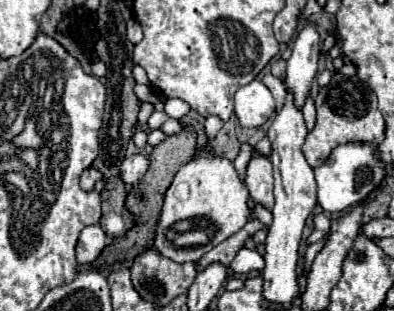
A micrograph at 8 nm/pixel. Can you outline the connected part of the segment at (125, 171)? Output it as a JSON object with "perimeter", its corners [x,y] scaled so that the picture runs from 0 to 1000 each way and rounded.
{"perimeter":[[[335,495],[325,508],[315,508],[310,534],[305,534],[305,572],[330,592],[330,598],[345,598],[360,585],[371,547],[381,534],[381,514],[371,495]]]}

